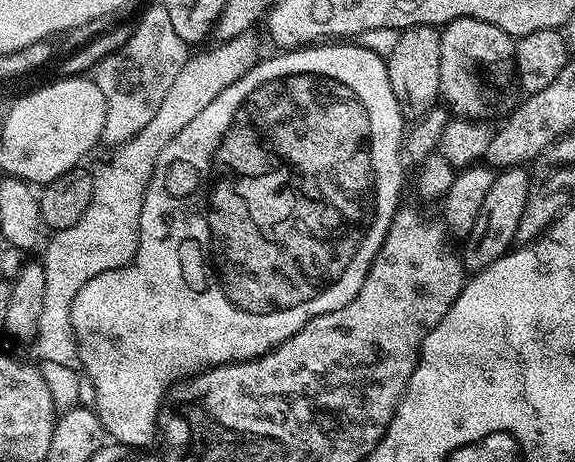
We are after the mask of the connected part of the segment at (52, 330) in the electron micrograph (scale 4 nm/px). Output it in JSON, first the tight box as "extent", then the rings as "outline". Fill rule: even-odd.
{"extent":[36,33,259,368],"outline":[[[250,33],[240,35],[226,42],[219,42],[216,45],[218,47],[211,51],[204,51],[200,55],[191,54],[177,74],[163,103],[156,109],[152,121],[127,143],[118,147],[111,154],[114,156],[99,171],[93,172],[94,192],[88,209],[84,209],[84,217],[80,217],[76,225],[53,232],[45,240],[44,250],[40,255],[41,270],[46,272],[46,288],[36,336],[39,360],[56,361],[57,364],[81,368],[82,358],[78,352],[78,342],[74,340],[70,320],[70,306],[76,293],[85,283],[92,281],[92,277],[125,267],[134,260],[144,197],[164,145],[168,145],[168,141],[172,141],[172,137],[176,137],[176,133],[180,133],[180,129],[184,129],[184,125],[188,125],[188,121],[192,121],[196,113],[208,109],[208,105],[212,105],[212,101],[216,101],[216,97],[220,97],[220,93],[228,89],[228,85],[240,81],[244,73],[253,69],[259,55],[258,43],[252,36]]]}

